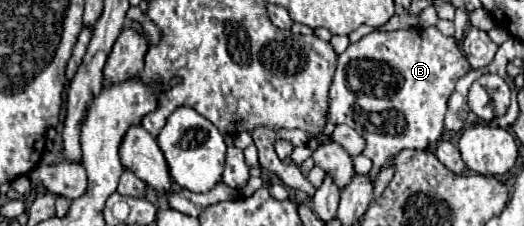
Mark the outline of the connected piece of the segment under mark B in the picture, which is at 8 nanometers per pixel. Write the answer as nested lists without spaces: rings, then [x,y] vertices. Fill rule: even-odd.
[[[436,26],[430,28],[408,28],[396,32],[370,32],[358,42],[350,44],[340,56],[336,74],[330,86],[326,120],[332,124],[352,126],[364,140],[364,156],[372,160],[370,174],[378,174],[386,158],[396,156],[404,148],[424,150],[428,144],[436,142],[442,134],[442,122],[446,114],[446,102],[454,90],[454,82],[470,70],[460,46],[454,38],[444,36]]]

